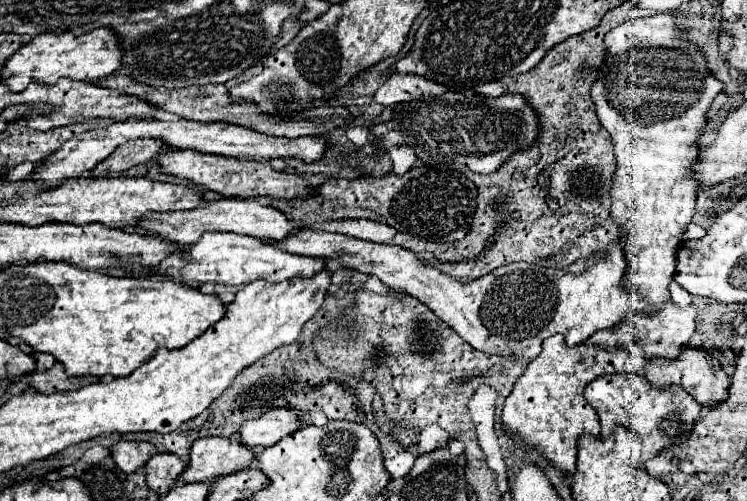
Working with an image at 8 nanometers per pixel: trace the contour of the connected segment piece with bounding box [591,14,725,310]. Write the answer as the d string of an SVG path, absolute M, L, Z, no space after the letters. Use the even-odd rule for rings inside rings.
M665 14L663 16L655 16L655 18L663 18L659 22L653 22L653 16L651 20L649 18L637 18L637 20L627 20L623 22L621 26L613 28L607 36L605 36L605 48L607 48L607 54L605 54L605 60L599 68L599 74L597 74L597 80L593 82L591 86L591 98L597 106L597 116L599 116L599 122L601 126L611 134L611 140L613 140L613 146L615 146L615 158L617 158L617 170L615 170L615 176L613 176L613 188L611 188L611 216L613 220L627 232L627 262L629 262L629 268L627 268L627 276L625 276L625 284L633 290L637 288L635 292L639 294L639 298L645 298L649 304L651 304L651 310L653 308L659 308L663 302L669 300L669 280L671 276L675 274L675 264L677 264L677 248L679 248L679 242L681 242L681 234L685 232L687 224L691 222L693 214L695 214L695 200L697 200L697 190L699 190L699 184L695 184L693 180L693 170L697 168L697 156L699 156L699 138L703 136L705 132L705 126L707 126L707 114L709 114L709 108L711 104L715 102L715 98L719 94L723 94L723 88L725 88L725 82L717 80L713 72L709 72L707 68L707 60L703 56L703 52L699 48L681 48L681 46L687 46L685 40L681 40L681 30L675 30L669 32L665 30Z

